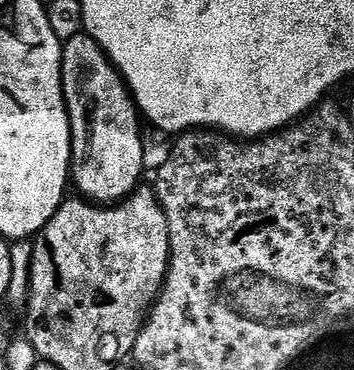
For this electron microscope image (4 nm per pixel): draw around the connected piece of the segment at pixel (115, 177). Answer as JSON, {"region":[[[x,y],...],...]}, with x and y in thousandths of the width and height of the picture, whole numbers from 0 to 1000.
{"region":[[[266,135],[246,151],[260,173],[257,259],[268,268],[268,295],[257,303],[257,381],[246,400],[257,408],[257,435],[246,443],[246,465],[209,478],[206,497],[226,508],[232,527],[257,546],[333,546],[395,505],[393,484],[404,476],[404,357],[393,349],[398,305],[381,286],[381,265],[359,235],[345,205],[325,192],[288,138]]]}

